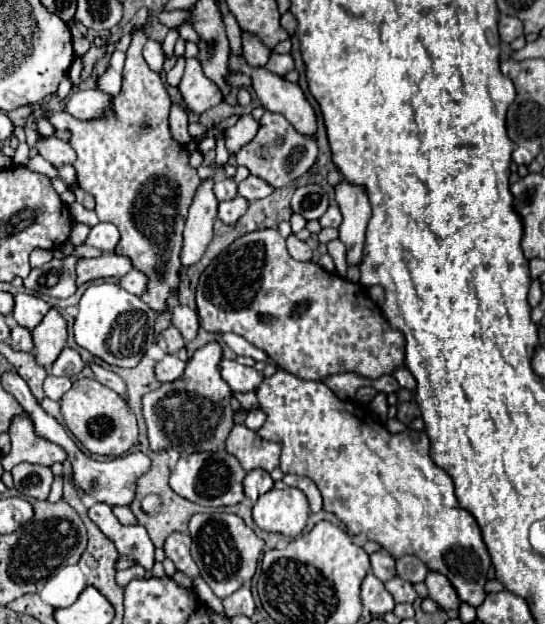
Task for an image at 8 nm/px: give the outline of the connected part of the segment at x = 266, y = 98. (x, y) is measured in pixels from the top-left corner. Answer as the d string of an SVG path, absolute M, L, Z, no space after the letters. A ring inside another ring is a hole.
M229 57L229 69L235 71L235 73L247 73L251 79L253 79L253 89L257 91L257 97L261 101L261 105L267 109L267 111L273 111L273 113L281 113L299 133L307 135L307 137L317 137L317 117L315 117L315 111L313 107L309 105L309 101L305 99L303 95L303 89L297 85L297 83L289 83L287 79L283 77L277 77L273 75L271 71L263 69L263 67L249 67L245 63L245 59L241 57Z

